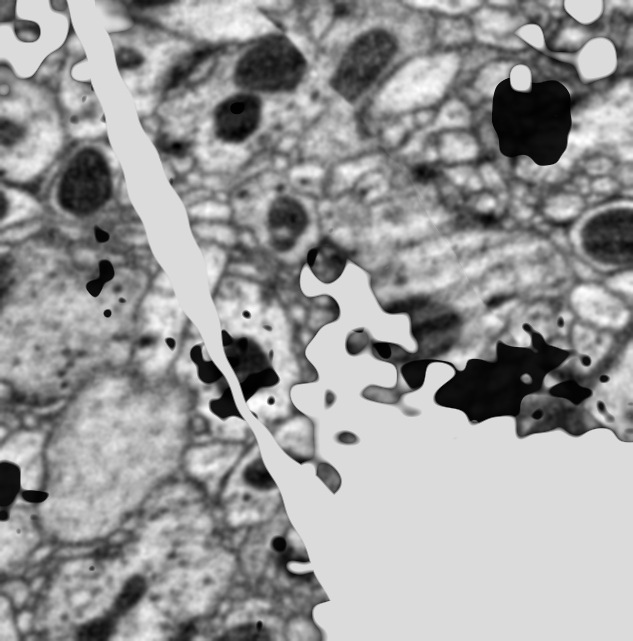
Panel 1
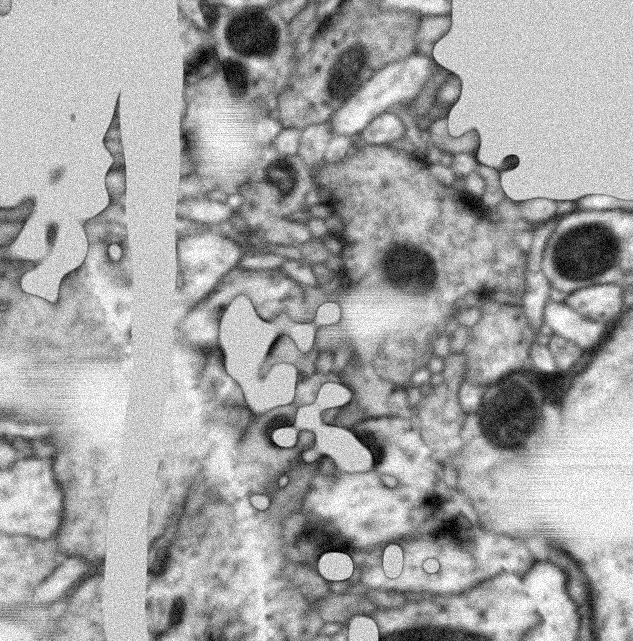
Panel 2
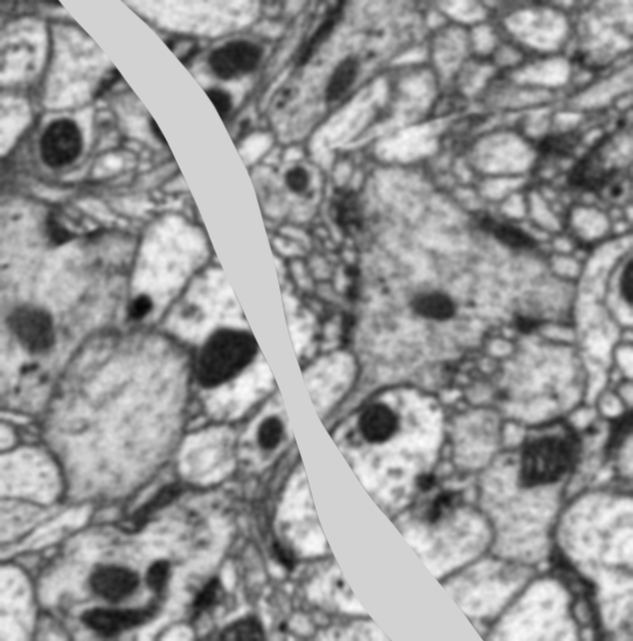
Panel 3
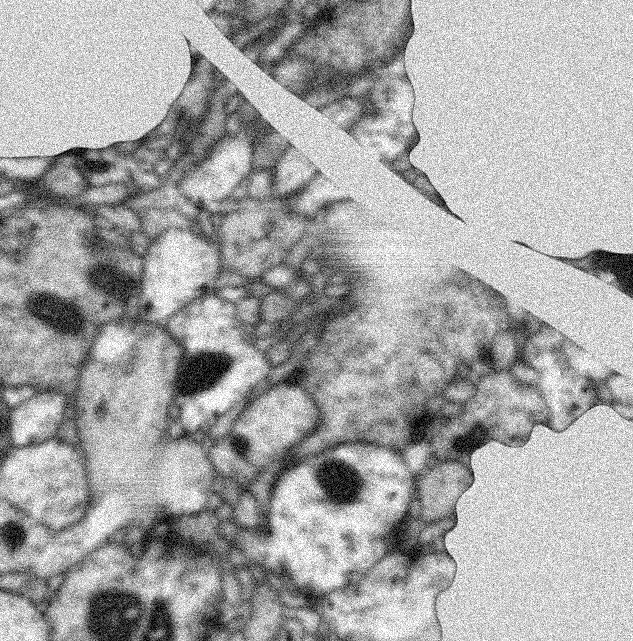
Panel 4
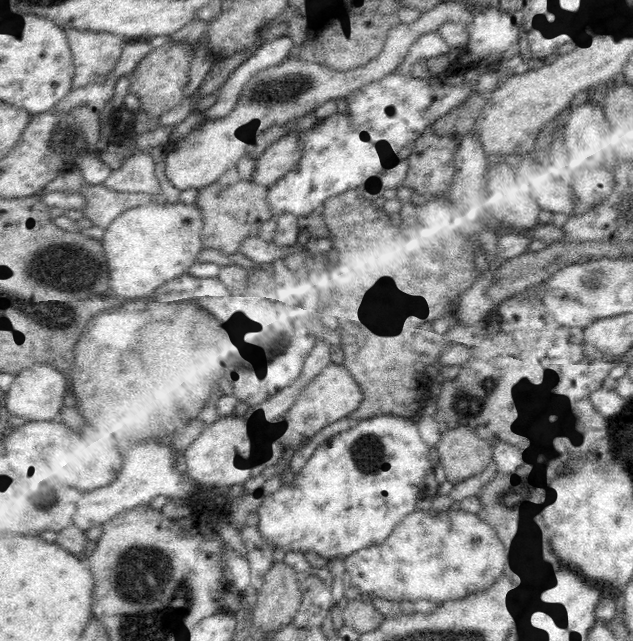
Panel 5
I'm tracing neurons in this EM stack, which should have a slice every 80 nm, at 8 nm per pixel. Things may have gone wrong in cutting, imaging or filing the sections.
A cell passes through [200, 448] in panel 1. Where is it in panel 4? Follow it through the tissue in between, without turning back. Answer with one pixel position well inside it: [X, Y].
[185, 472]

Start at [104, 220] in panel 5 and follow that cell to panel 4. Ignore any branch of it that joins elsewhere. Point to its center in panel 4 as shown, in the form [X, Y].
[153, 222]

